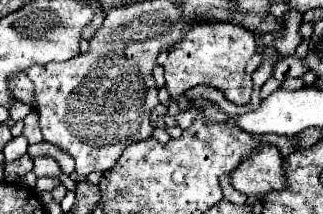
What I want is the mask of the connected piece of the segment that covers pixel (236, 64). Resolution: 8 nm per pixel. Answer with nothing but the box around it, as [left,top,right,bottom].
[165,21,255,105]

